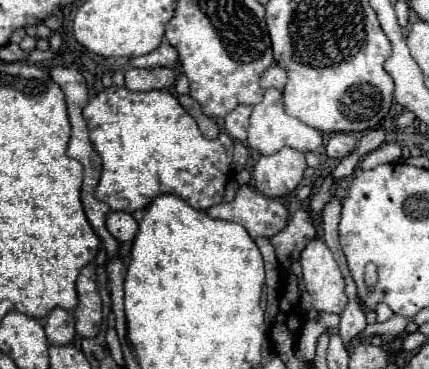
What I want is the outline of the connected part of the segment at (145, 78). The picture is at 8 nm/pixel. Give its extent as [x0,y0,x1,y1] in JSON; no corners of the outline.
[125,67,175,91]

